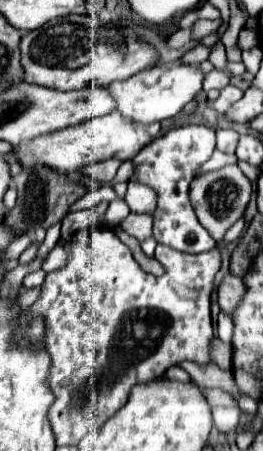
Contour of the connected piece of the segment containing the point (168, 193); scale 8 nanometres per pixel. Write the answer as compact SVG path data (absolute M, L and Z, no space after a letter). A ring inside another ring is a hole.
M181 126L169 130L161 138L147 144L131 162L133 178L157 192L157 208L153 214L153 238L159 244L171 246L179 252L199 254L211 250L217 242L209 232L199 224L191 202L189 202L189 184L195 178L201 164L205 164L215 150L215 130L207 126Z

